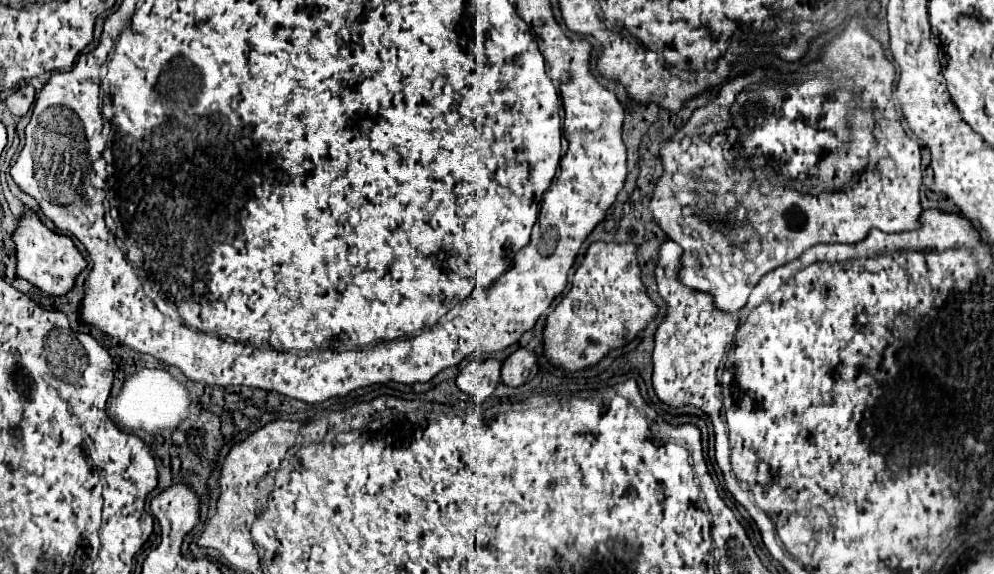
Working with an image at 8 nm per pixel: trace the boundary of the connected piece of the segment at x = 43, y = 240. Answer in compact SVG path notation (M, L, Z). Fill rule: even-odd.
M31 209L23 211L23 215L19 217L19 221L15 225L11 239L15 243L17 275L21 279L27 279L29 283L33 283L35 287L39 287L41 291L45 291L49 295L65 295L73 287L77 273L87 265L87 261L83 259L83 255L79 253L79 249L75 247L71 237L51 231L39 219L39 215Z

